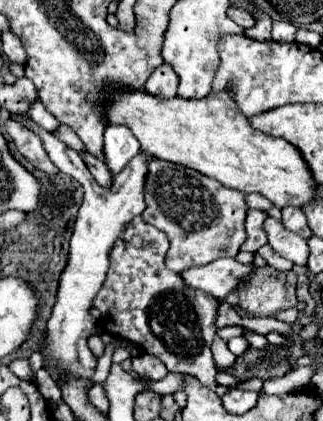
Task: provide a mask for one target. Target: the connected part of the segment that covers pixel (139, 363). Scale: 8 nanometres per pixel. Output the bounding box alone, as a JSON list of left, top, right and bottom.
[131,354,167,380]

